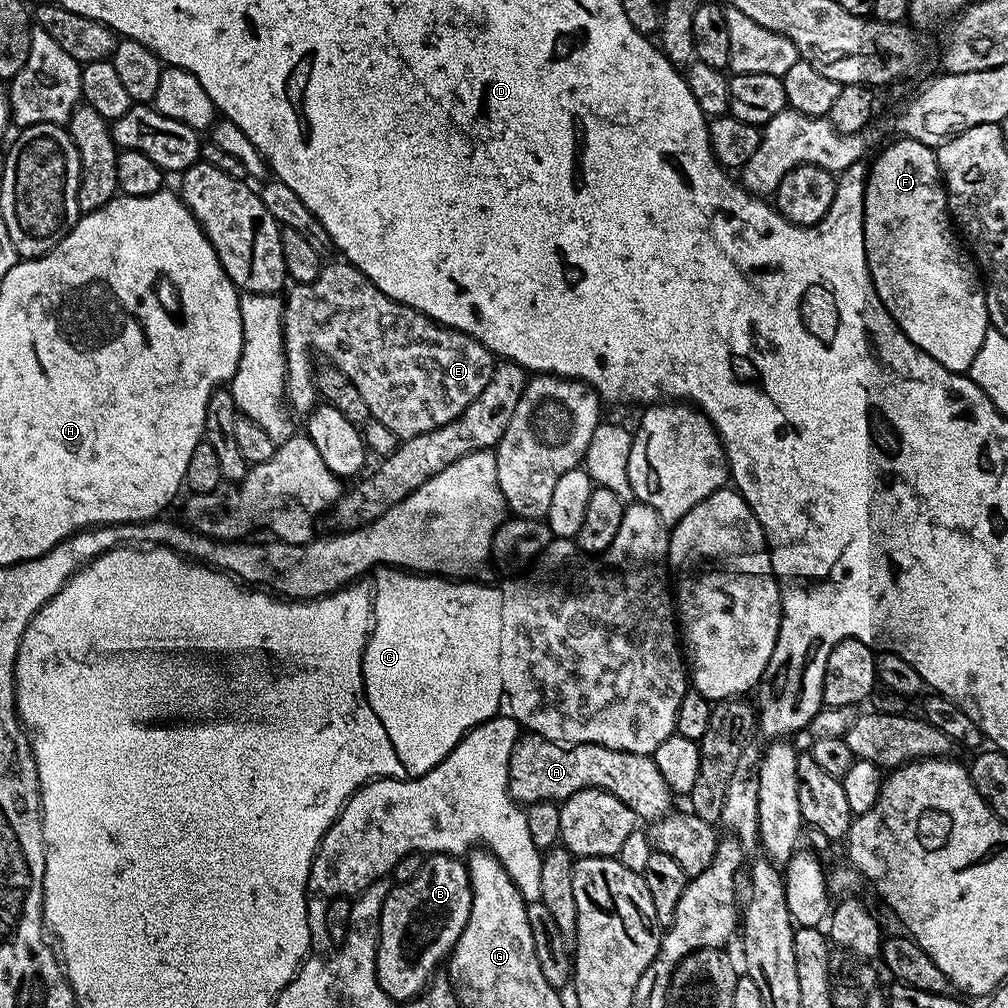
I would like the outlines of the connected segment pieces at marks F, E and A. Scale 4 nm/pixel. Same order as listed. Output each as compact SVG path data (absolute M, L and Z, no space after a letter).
M899 139L870 164L868 189L864 192L864 245L868 269L878 298L906 338L910 338L916 348L930 354L934 362L942 362L946 370L964 374L974 362L982 338L990 331L982 276L954 227L935 151L917 140Z
M339 262L340 264L328 264L325 263L323 267L320 269L320 273L318 274L318 278L314 282L310 282L309 284L297 284L293 283L291 287L287 289L288 296L286 295L286 299L284 300L284 315L282 317L282 323L284 325L284 357L286 358L286 370L288 371L284 376L284 394L286 397L286 403L291 409L293 413L301 412L301 414L307 414L312 411L313 408L316 407L318 403L318 393L315 383L310 382L310 372L308 376L308 348L313 348L316 352L321 352L322 355L325 356L328 362L331 362L333 365L336 365L337 368L340 368L341 371L344 372L346 378L349 379L350 382L354 384L364 394L364 398L366 400L366 405L369 406L369 414L373 421L378 422L384 428L389 428L390 431L396 435L396 438L407 438L410 436L417 436L418 434L426 434L430 430L434 430L435 428L441 428L442 426L446 426L452 420L456 420L462 414L462 410L466 410L466 406L470 406L470 402L474 402L474 398L478 398L478 394L482 394L483 388L486 386L486 382L490 382L490 374L492 373L492 369L494 367L494 356L493 353L488 351L486 345L482 342L478 342L473 336L467 336L464 332L458 331L457 328L446 328L442 324L437 324L435 320L432 320L428 316L423 316L421 312L418 310L414 310L410 306L406 306L405 304L399 304L397 300L391 300L386 294L382 294L382 290L378 290L378 286L374 286L371 284L366 277L363 276L352 264L347 262Z
M535 734L519 737L508 763L508 793L521 805L540 801L563 802L575 792L600 788L614 794L641 821L651 822L673 811L674 794L662 778L652 756L639 756L622 750L610 750L601 744L555 744Z

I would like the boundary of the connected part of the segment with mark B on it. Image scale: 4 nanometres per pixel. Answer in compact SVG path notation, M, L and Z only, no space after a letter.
M432 854L425 859L423 866L418 870L416 876L407 877L403 882L389 891L386 902L382 906L382 914L380 915L380 941L378 942L378 950L376 951L376 978L377 982L384 993L388 995L393 1002L403 1002L405 1000L414 1000L425 988L428 987L430 981L437 975L436 967L443 965L448 957L452 955L452 948L458 942L458 938L462 934L462 930L466 926L466 922L470 918L470 902L472 901L472 887L470 886L470 878L468 877L468 866L463 859L447 854Z

